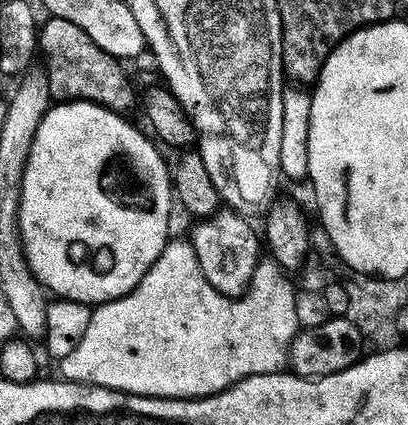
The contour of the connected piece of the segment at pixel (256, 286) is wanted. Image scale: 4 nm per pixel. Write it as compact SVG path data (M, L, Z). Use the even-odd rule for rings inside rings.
M169 239L168 245L162 250L162 254L158 254L154 266L150 266L150 270L144 275L142 282L138 282L138 286L134 286L134 290L130 290L122 298L108 300L105 304L98 304L92 308L90 326L86 326L86 334L82 334L78 346L74 346L74 350L70 350L70 354L66 354L66 358L58 361L59 375L65 380L73 380L79 384L113 388L119 392L129 392L135 396L157 396L171 400L199 400L201 396L213 396L230 386L234 386L242 378L250 378L254 374L274 374L275 372L285 371L290 364L292 343L297 332L301 329L298 310L296 309L298 292L297 289L292 289L292 284L288 280L291 280L289 273L285 272L284 267L277 260L264 258L261 259L260 265L254 270L254 278L244 295L235 298L223 296L206 278L198 260L198 254L194 252L191 239Z

